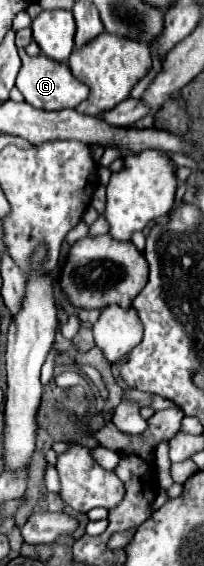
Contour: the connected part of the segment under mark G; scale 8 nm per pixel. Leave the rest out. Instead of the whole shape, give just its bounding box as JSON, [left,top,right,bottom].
[16,48,88,110]

